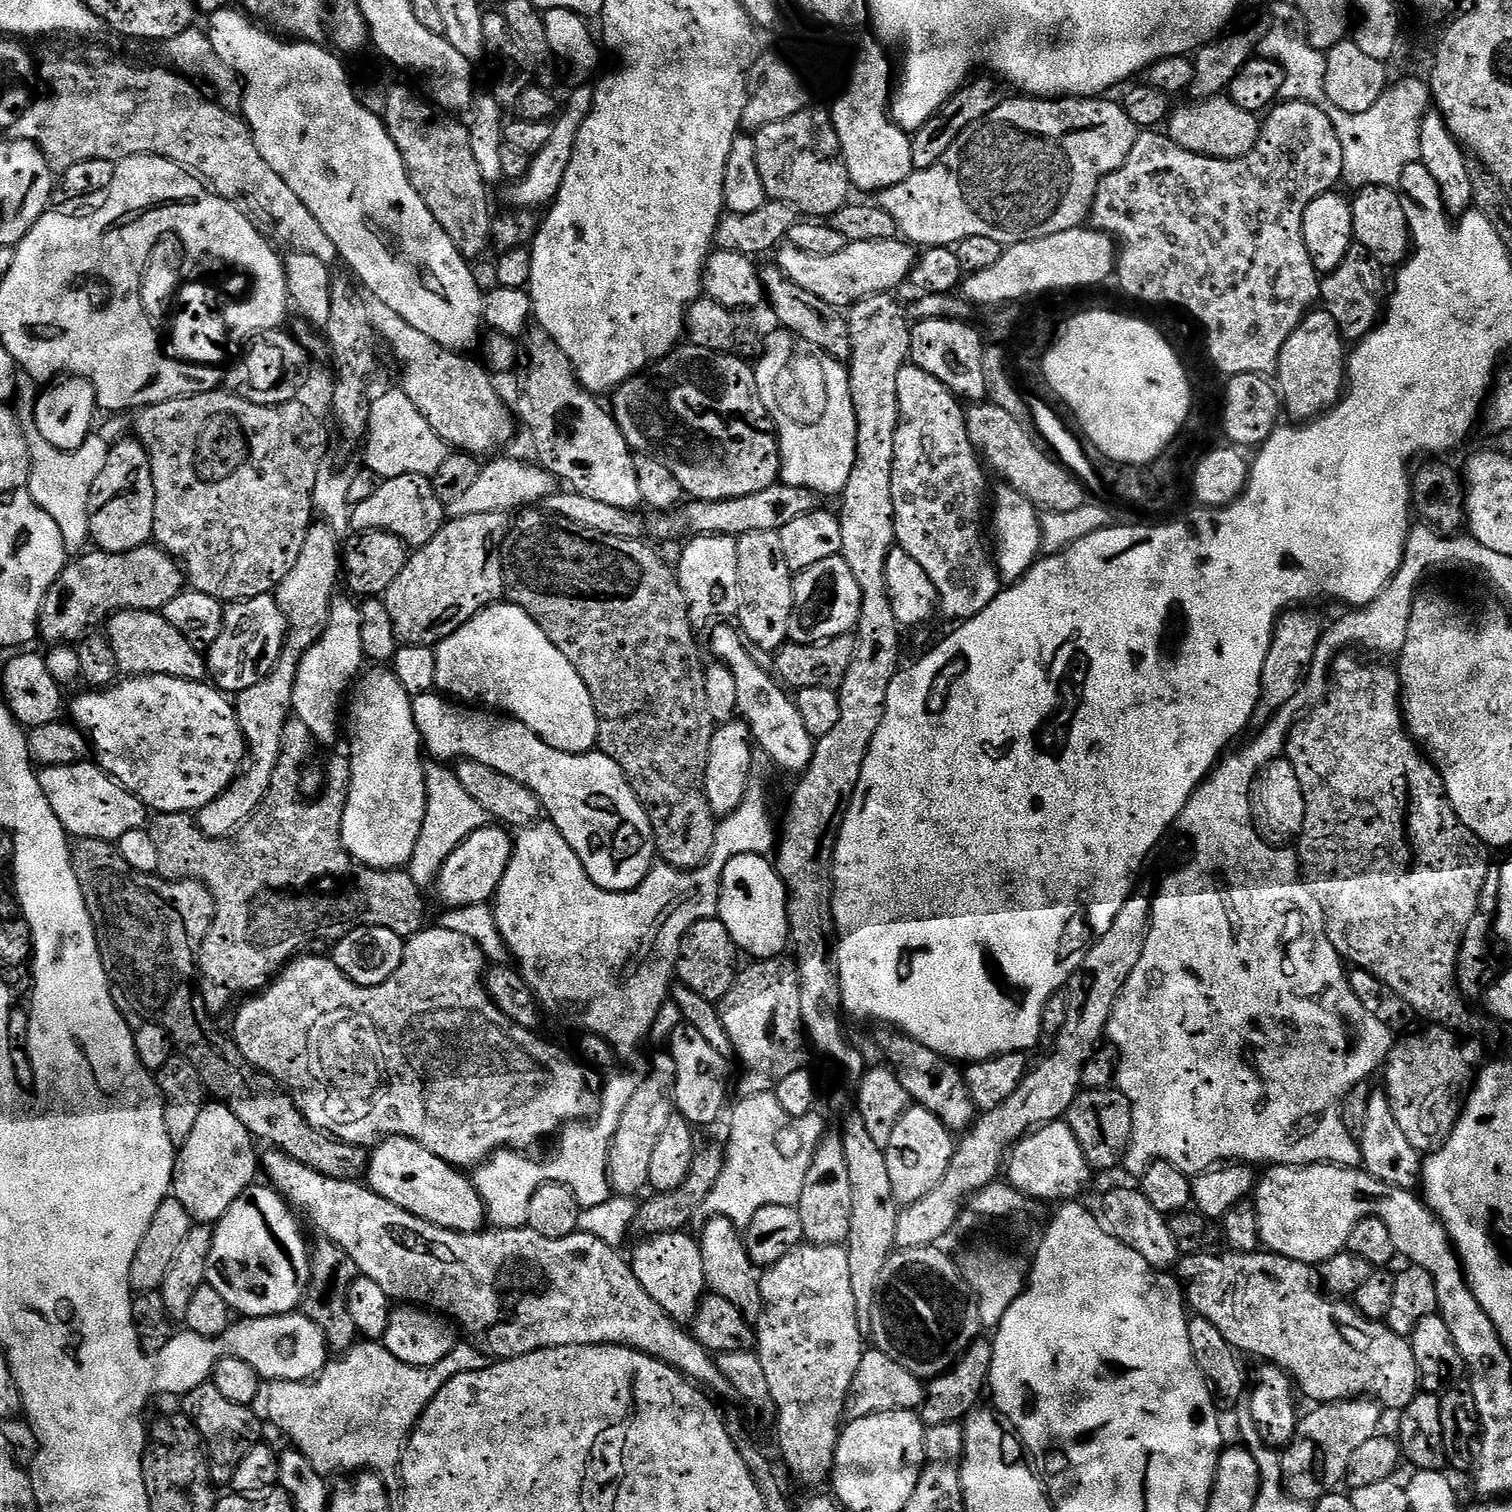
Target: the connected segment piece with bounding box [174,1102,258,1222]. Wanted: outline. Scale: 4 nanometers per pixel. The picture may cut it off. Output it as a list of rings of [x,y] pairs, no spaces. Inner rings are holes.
[[[223,1102],[205,1103],[202,1114],[198,1114],[198,1123],[194,1125],[190,1138],[186,1138],[186,1142],[179,1145],[176,1153],[174,1180],[177,1185],[184,1184],[187,1180],[205,1180],[205,1184],[200,1188],[201,1194],[208,1196],[205,1200],[199,1200],[198,1197],[191,1196],[188,1192],[179,1193],[178,1196],[182,1206],[186,1206],[186,1210],[193,1218],[200,1222],[215,1222],[226,1214],[230,1196],[227,1196],[228,1184],[224,1181],[228,1172],[224,1168],[230,1167],[235,1162],[236,1151],[240,1148],[240,1168],[244,1172],[250,1171],[252,1159],[256,1156],[256,1147],[258,1144],[252,1133],[245,1130],[242,1122],[232,1113],[227,1104]]]

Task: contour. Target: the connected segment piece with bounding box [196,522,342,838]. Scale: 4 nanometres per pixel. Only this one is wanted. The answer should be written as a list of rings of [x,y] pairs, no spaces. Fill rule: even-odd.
[[[325,522],[313,523],[306,534],[302,554],[290,574],[277,586],[274,593],[276,601],[288,618],[288,638],[284,643],[284,652],[274,670],[258,686],[242,690],[235,697],[234,707],[240,729],[246,741],[246,767],[232,781],[232,785],[214,802],[200,809],[196,824],[207,836],[227,838],[260,809],[261,802],[274,786],[272,780],[278,773],[278,765],[284,750],[284,737],[288,721],[293,715],[295,680],[298,678],[299,664],[303,656],[320,639],[327,628],[331,616],[334,597],[337,595],[336,583],[342,580],[342,540],[336,537],[337,529]]]

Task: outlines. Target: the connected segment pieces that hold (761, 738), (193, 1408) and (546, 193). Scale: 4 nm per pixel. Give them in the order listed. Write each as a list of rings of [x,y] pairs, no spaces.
[[[716,626],[711,629],[710,635],[712,635],[712,652],[717,661],[723,662],[728,665],[729,668],[731,668],[732,673],[734,674],[734,678],[738,682],[738,706],[736,707],[737,713],[743,718],[744,722],[747,724],[748,728],[752,731],[752,738],[753,741],[758,745],[759,751],[760,748],[762,751],[765,752],[766,755],[769,756],[770,759],[773,760],[774,763],[777,764],[780,768],[785,768],[788,772],[793,772],[793,774],[799,774],[804,771],[810,766],[810,762],[812,761],[812,752],[814,749],[814,739],[812,738],[810,731],[806,730],[806,725],[804,721],[802,720],[802,714],[799,713],[799,708],[796,705],[795,699],[786,691],[785,685],[781,684],[779,679],[771,671],[769,671],[768,668],[763,668],[762,666],[758,666],[758,662],[754,660],[752,657],[749,645],[746,643],[743,635],[735,627],[732,628],[720,628],[724,626]]]
[[[210,1382],[190,1390],[183,1400],[183,1411],[195,1422],[200,1437],[204,1439],[211,1464],[213,1485],[231,1485],[238,1462],[242,1462],[242,1458],[250,1454],[255,1444],[261,1443],[259,1418],[252,1413],[253,1409],[249,1405],[229,1402],[224,1395],[218,1394],[218,1390]]]
[[[576,86],[568,96],[568,101],[563,101],[562,111],[555,117],[552,124],[550,142],[542,146],[542,150],[531,157],[528,173],[521,180],[513,180],[507,186],[504,196],[516,210],[536,210],[539,204],[551,205],[555,200],[558,190],[562,186],[562,178],[566,178],[566,166],[570,166],[570,158],[574,150],[574,142],[578,142],[578,130],[582,130],[582,122],[591,114],[594,106],[594,91],[588,86]]]

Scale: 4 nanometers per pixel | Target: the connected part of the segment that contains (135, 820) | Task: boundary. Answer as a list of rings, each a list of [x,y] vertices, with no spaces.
[[[99,763],[41,767],[38,775],[42,790],[69,837],[120,842],[143,829],[144,819],[150,816],[143,802],[112,779]]]

